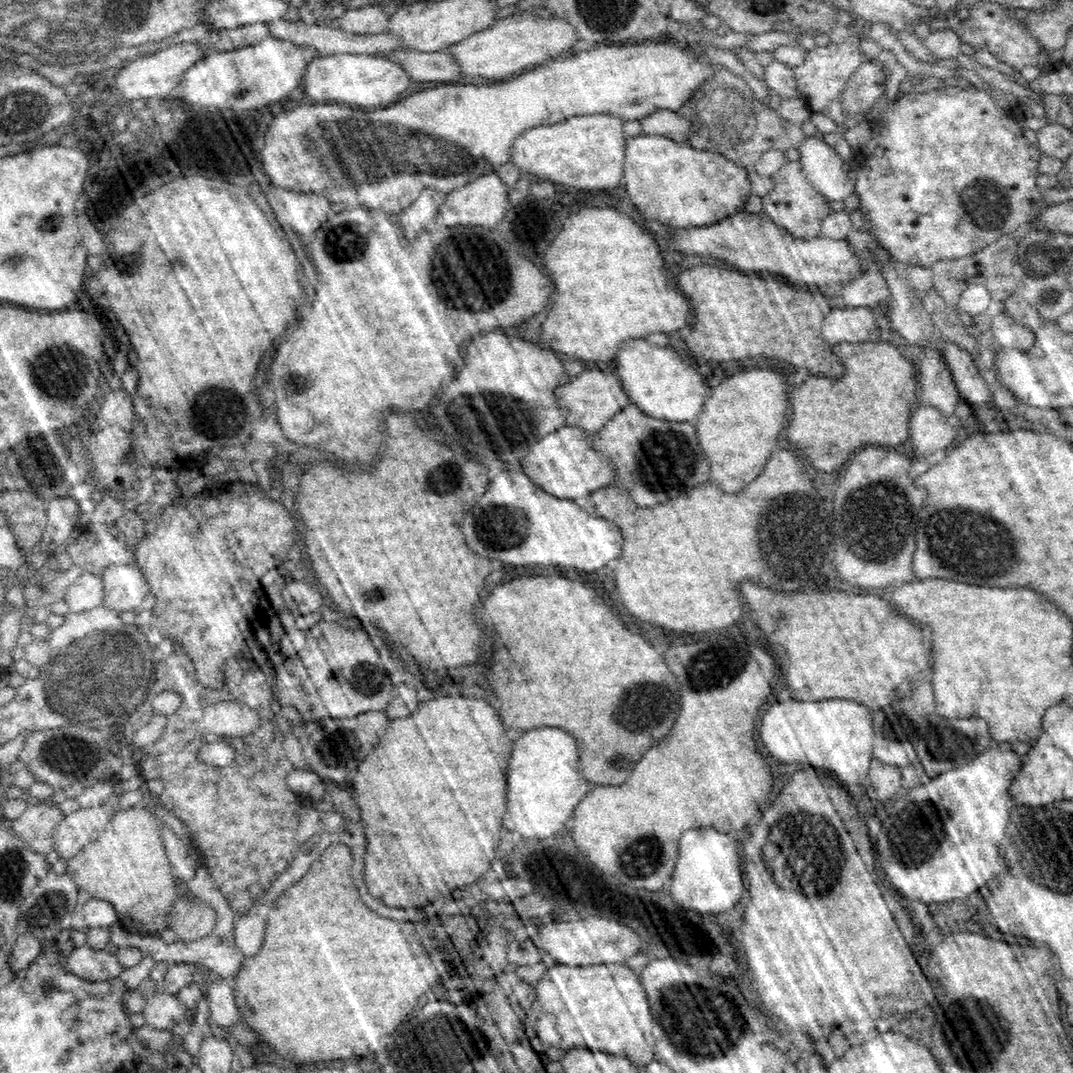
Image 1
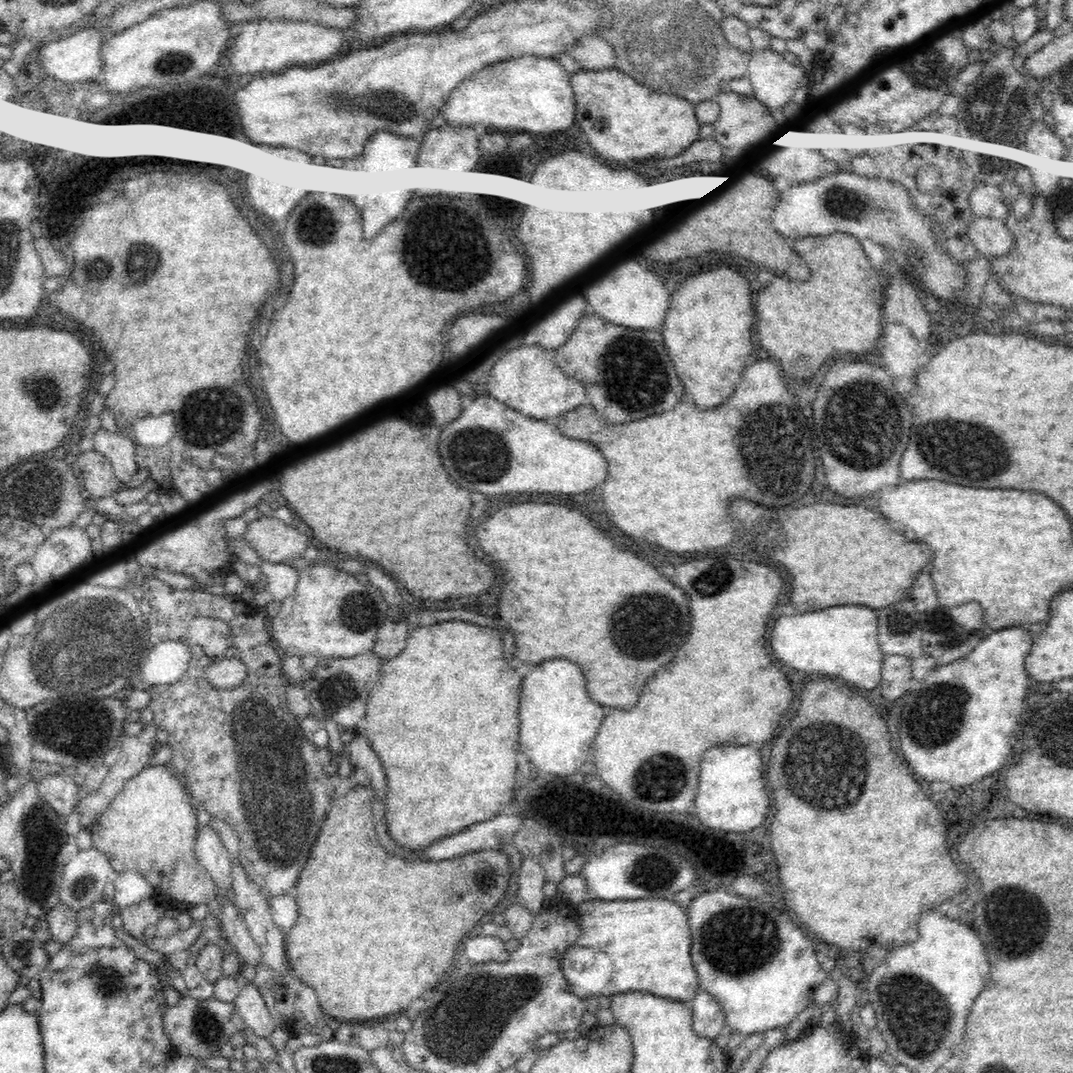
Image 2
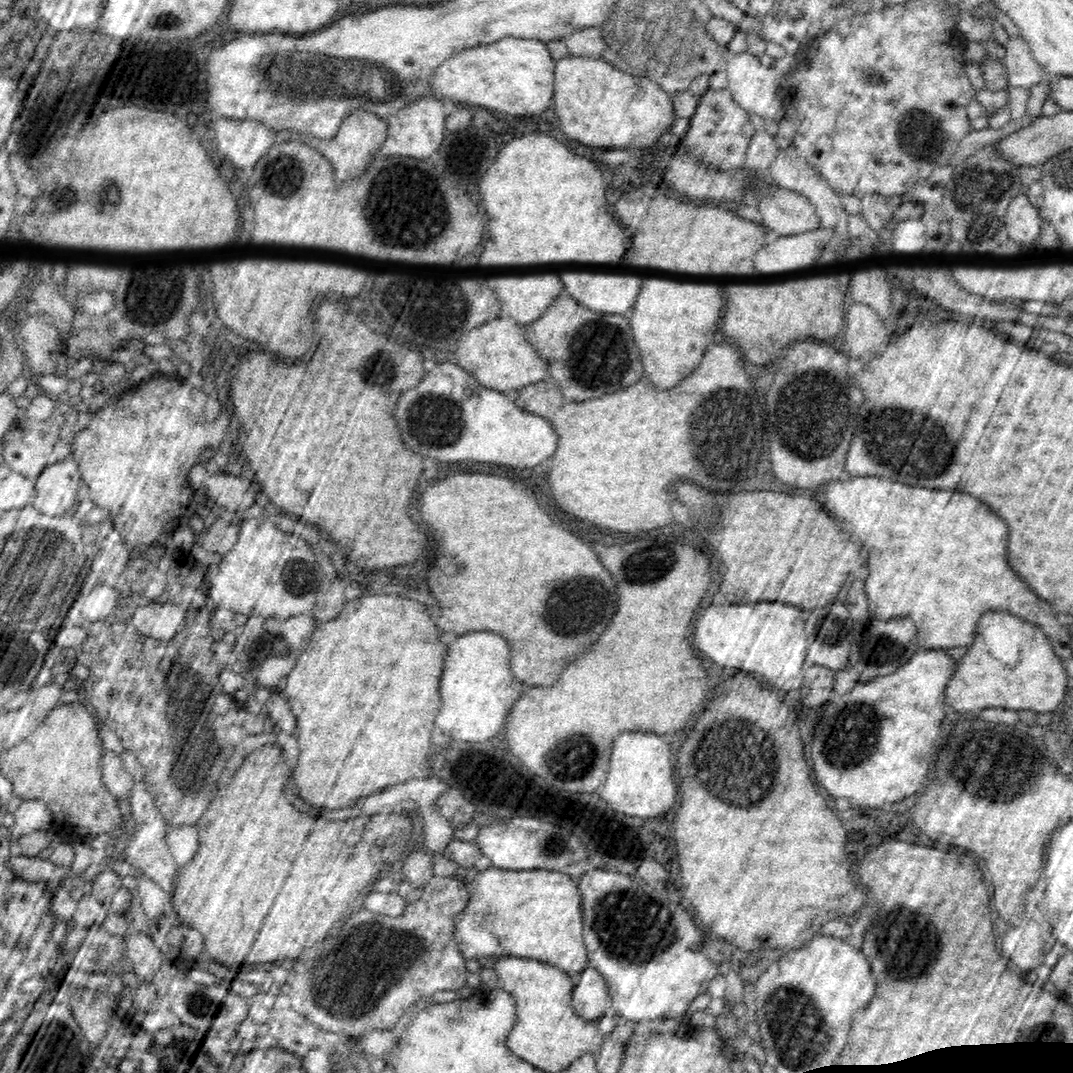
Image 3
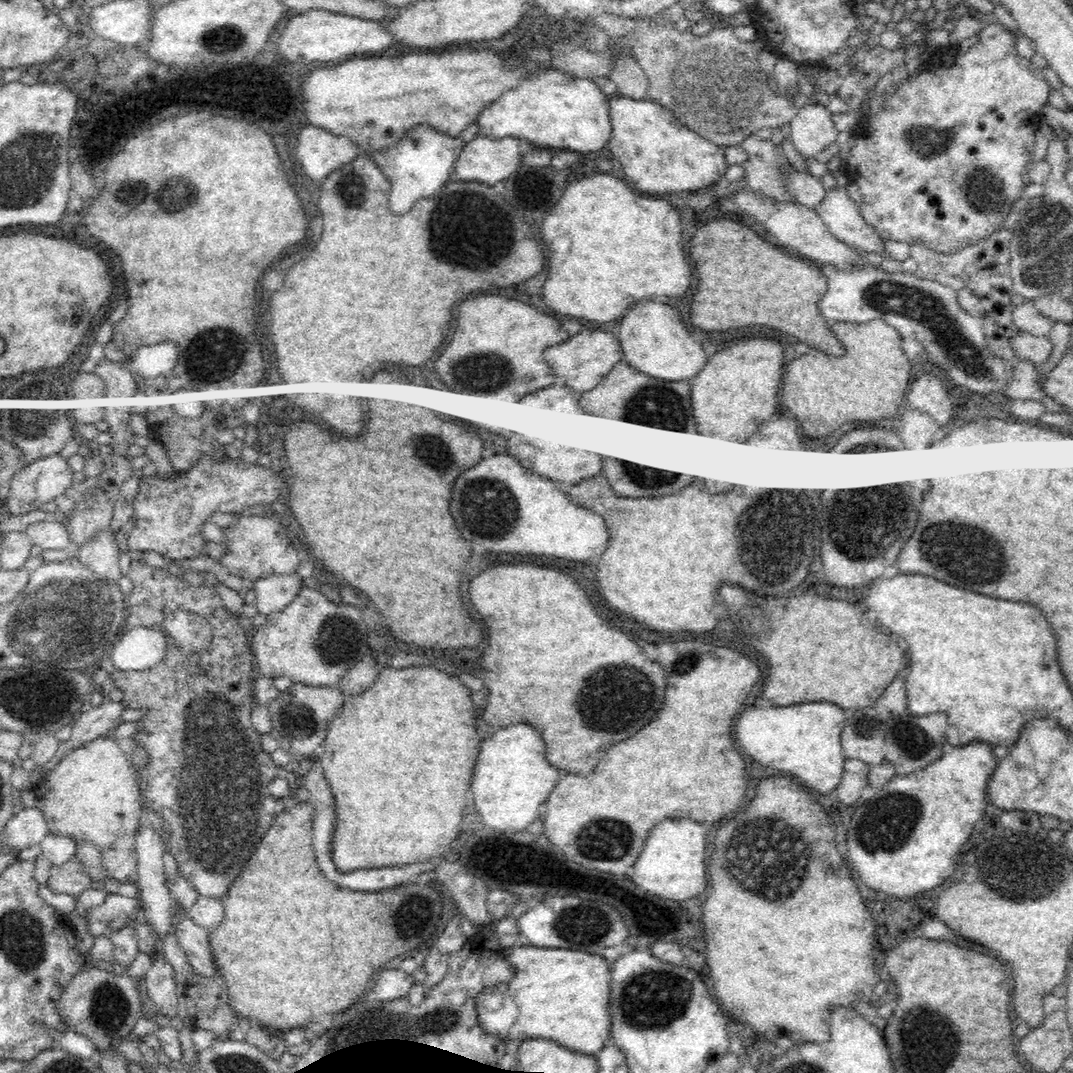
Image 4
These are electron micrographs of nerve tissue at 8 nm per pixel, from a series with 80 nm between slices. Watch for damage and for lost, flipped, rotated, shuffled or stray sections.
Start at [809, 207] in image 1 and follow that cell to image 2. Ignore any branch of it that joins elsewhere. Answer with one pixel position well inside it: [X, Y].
[744, 130]

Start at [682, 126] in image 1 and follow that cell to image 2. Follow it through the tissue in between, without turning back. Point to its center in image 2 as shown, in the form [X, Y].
[592, 53]

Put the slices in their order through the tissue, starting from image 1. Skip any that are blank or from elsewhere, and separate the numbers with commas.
1, 3, 2, 4

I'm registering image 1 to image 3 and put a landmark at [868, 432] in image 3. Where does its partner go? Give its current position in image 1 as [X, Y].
[937, 533]

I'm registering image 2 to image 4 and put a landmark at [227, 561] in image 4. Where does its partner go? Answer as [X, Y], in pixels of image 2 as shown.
[235, 560]

